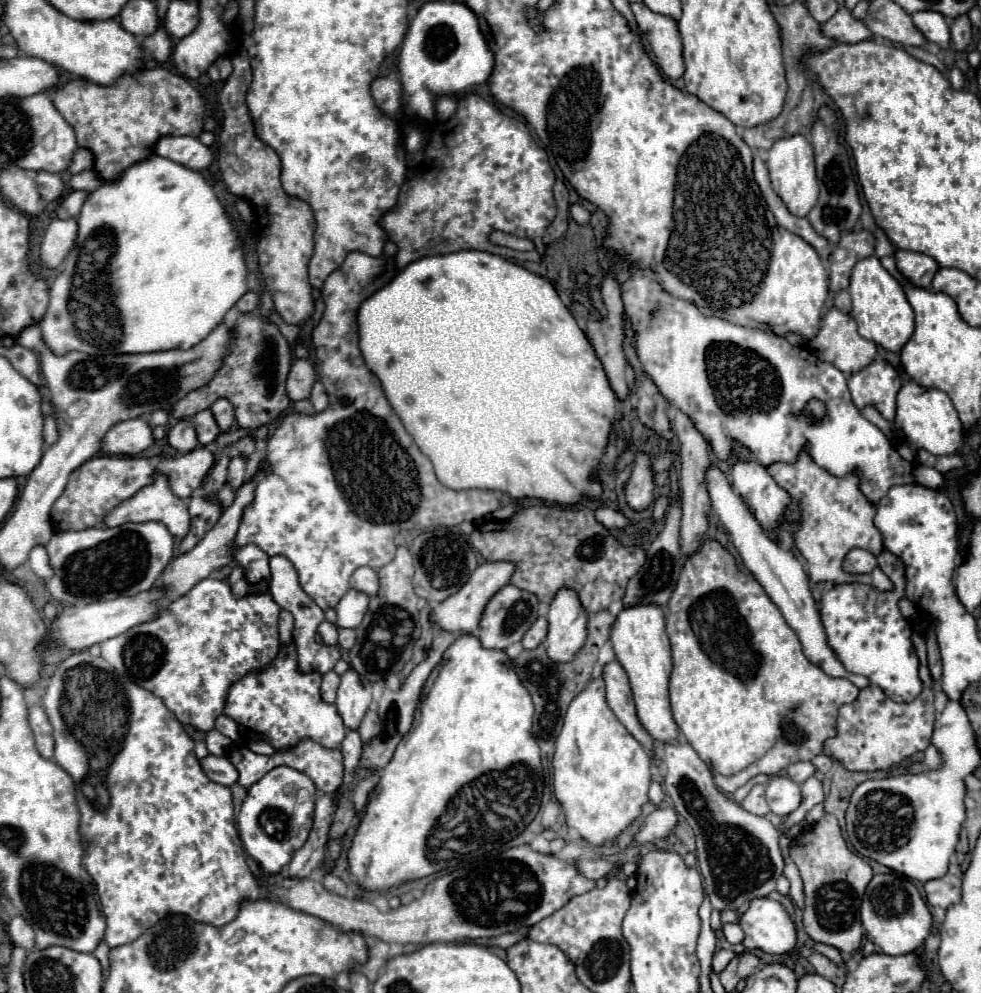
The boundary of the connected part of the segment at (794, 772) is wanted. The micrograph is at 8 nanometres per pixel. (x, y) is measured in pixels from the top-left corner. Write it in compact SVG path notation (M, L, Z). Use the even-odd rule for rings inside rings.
M795 762L787 768L787 776L797 784L803 784L813 774L815 774L815 766L811 762Z

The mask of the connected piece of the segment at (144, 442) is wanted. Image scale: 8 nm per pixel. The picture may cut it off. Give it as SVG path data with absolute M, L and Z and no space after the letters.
M145 416L113 426L103 442L103 452L119 456L135 456L153 444L153 428Z

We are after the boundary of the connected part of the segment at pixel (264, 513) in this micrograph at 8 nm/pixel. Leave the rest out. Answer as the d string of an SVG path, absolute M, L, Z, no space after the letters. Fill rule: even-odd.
M391 246L391 252L385 250L383 256L367 256L363 252L349 252L343 266L339 270L335 270L327 280L325 280L325 286L321 290L323 294L323 302L325 302L325 312L323 312L323 318L319 322L319 326L313 330L313 344L315 344L315 370L319 374L319 380L323 382L327 394L329 394L329 406L321 412L321 414L313 414L313 416L303 416L303 414L297 414L297 412L291 412L287 414L279 428L275 430L275 434L269 438L267 442L267 452L265 452L265 460L271 464L271 470L269 472L259 472L255 474L255 482L257 482L257 490L255 490L255 500L249 508L245 508L243 512L243 520L241 520L241 526L239 526L239 532L237 532L237 546L247 546L247 544L255 544L259 546L263 552L267 552L269 556L275 556L275 554L283 554L287 556L293 566L297 568L299 572L299 582L303 586L303 590L323 608L335 608L341 600L341 596L349 590L349 576L359 568L359 566L371 566L373 570L379 570L381 566L385 566L387 562L391 562L391 558L395 556L395 534L399 530L429 530L429 528L435 528L435 526L457 526L465 520L473 522L473 520L481 520L483 516L495 512L499 508L499 500L495 496L495 492L491 490L463 490L463 492L455 492L447 486L443 486L437 478L435 478L435 472L433 472L433 466L429 462L427 456L421 454L421 450L417 448L415 450L415 442L413 438L407 434L407 430L403 428L399 416L393 412L391 404L387 402L385 394L383 394L383 388L379 386L379 380L375 378L375 374L371 374L371 370L365 366L363 362L363 356L359 352L359 334L357 334L357 308L361 306L363 300L367 300L371 294L375 294L377 290L381 290L385 284L389 284L393 280L393 276L397 274L397 268L395 268L395 250Z

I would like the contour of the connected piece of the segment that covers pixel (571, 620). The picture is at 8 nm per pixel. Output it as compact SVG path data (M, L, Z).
M569 588L559 590L549 604L547 620L547 656L553 662L571 662L587 638L587 616L577 594Z

